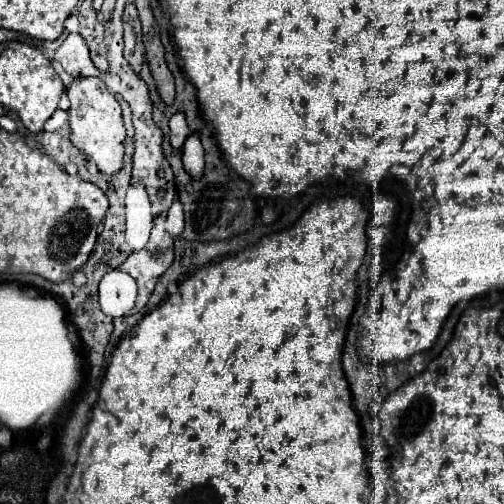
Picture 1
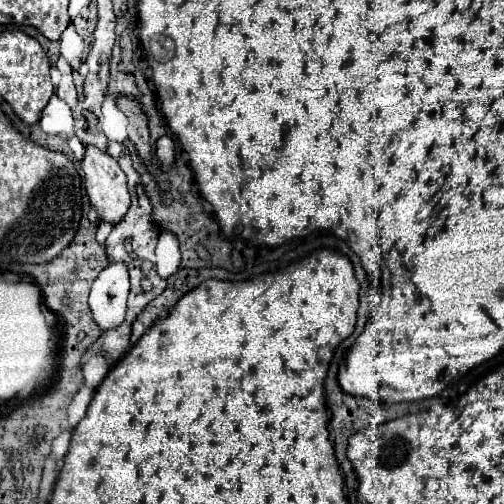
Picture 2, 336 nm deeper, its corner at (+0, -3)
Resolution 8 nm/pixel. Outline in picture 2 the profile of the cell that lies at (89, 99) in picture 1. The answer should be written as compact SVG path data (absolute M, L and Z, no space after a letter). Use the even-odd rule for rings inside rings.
M86 145L82 171L86 175L90 205L96 209L98 219L116 225L130 207L126 175L116 157L100 151L94 145Z

